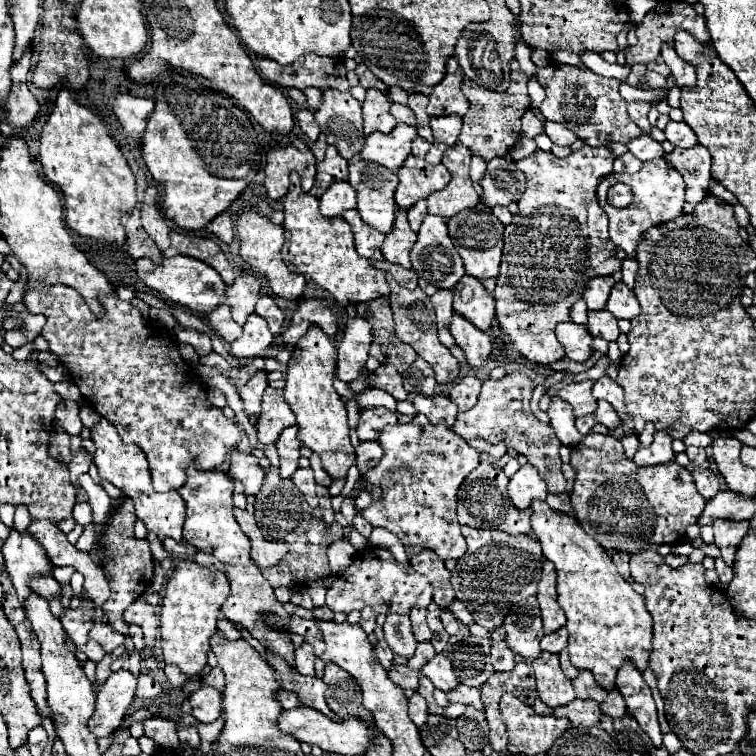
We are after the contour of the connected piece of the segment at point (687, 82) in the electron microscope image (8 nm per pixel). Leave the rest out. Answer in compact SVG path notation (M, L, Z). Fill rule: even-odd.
M664 46L662 48L662 58L668 64L668 68L672 70L676 86L682 88L682 86L694 86L696 84L696 70L694 70L694 66L690 62L682 60L672 46Z

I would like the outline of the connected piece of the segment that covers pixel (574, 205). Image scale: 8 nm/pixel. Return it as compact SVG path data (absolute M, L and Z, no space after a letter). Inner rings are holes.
M588 144L566 158L536 150L530 158L516 162L516 166L526 174L528 186L518 202L518 214L514 214L514 220L504 230L504 254L500 276L496 278L494 300L498 324L530 362L550 364L564 358L564 348L554 334L556 322L570 320L570 308L582 296L588 278L608 276L620 270L616 246L608 238L608 216L596 198L596 182L612 172L612 162L614 156L608 148L594 148Z

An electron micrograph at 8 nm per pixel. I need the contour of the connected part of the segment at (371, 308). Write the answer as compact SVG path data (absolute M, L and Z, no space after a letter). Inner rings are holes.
M382 296L364 304L356 304L356 310L372 324L374 342L370 344L370 356L376 358L380 364L392 364L398 372L408 370L418 354L412 346L398 342L388 298Z

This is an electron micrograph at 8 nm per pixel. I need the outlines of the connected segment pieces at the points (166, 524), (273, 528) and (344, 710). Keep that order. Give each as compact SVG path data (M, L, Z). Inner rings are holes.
M102 418L96 426L92 426L92 440L96 442L94 462L98 466L100 476L110 480L116 488L120 488L124 496L134 500L138 520L142 520L146 524L146 528L150 532L154 532L160 540L174 538L176 542L184 542L182 524L184 524L184 518L186 518L186 502L180 498L180 494L176 490L170 490L170 492L164 492L164 494L154 490L152 476L150 476L150 466L148 466L148 460L142 454L142 450L136 448L134 444L126 444L118 436L116 428L106 418Z
M268 470L266 484L256 494L254 508L256 508L254 518L262 528L264 538L280 540L280 542L284 540L290 544L290 552L280 564L262 570L264 578L270 582L271 586L288 587L292 580L296 580L298 584L308 584L308 582L322 580L324 576L330 574L326 548L344 536L344 528L334 532L332 526L326 526L326 522L322 520L320 508L310 508L308 502L304 502L304 494L300 494L300 490L292 486L292 482L288 482L286 478L276 480L274 474Z
M330 662L330 664L326 664L326 672L324 672L322 680L328 684L326 702L336 716L340 716L340 718L356 716L368 724L374 722L372 712L366 710L362 704L358 682L346 670L342 670L340 666L334 666Z

